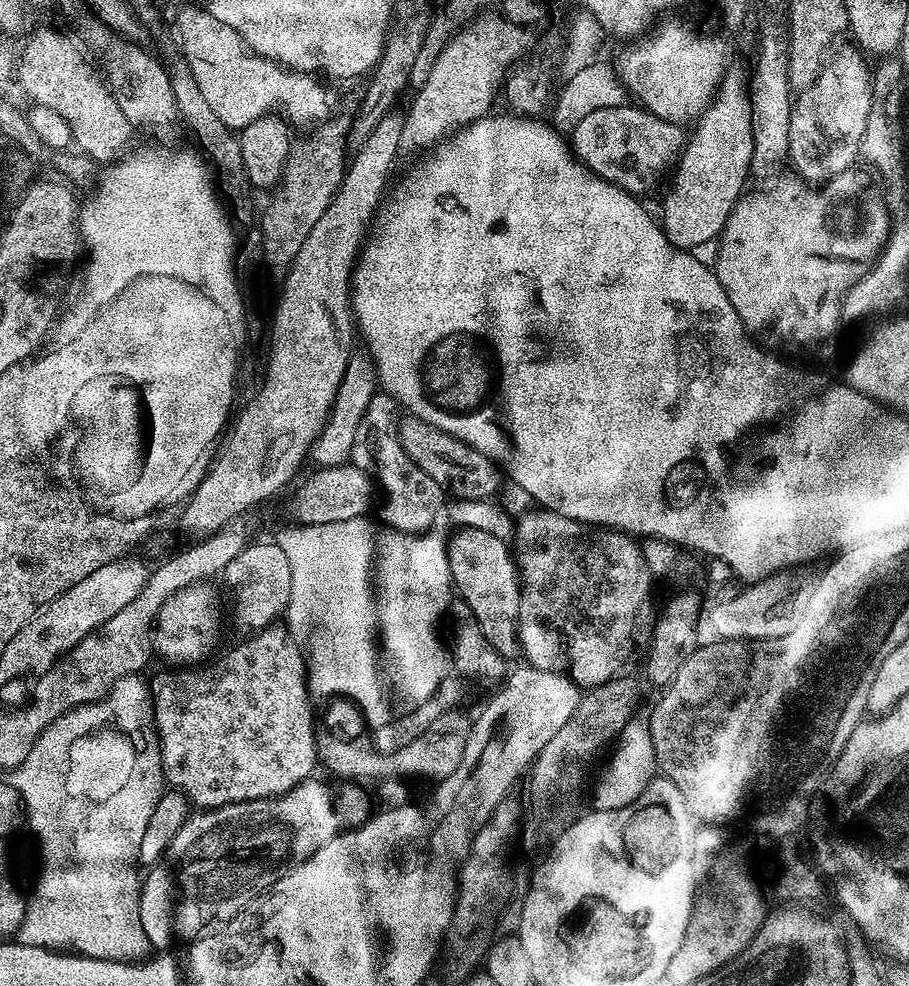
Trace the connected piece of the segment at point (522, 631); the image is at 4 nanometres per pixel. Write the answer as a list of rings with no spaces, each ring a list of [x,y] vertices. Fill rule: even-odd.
[[[535,510],[528,512],[521,520],[514,524],[514,567],[518,573],[518,587],[520,589],[520,622],[518,635],[520,638],[520,650],[527,667],[542,672],[558,672],[567,674],[581,689],[591,690],[601,688],[606,682],[616,679],[625,671],[624,663],[628,655],[634,652],[632,635],[634,634],[634,614],[649,599],[648,587],[654,584],[654,579],[641,552],[641,545],[633,537],[611,530],[601,530],[595,526],[580,524],[576,520],[566,518],[562,514],[554,514],[547,510]]]

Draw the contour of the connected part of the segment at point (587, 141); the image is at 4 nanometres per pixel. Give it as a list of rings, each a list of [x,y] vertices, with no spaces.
[[[625,106],[623,108],[607,108],[594,110],[594,114],[586,114],[582,122],[572,127],[570,133],[570,147],[581,163],[589,171],[601,177],[607,184],[626,190],[633,194],[648,192],[664,176],[664,171],[675,165],[684,151],[686,145],[685,129],[678,124],[671,124],[668,120],[658,118],[652,112],[647,112],[643,107]]]

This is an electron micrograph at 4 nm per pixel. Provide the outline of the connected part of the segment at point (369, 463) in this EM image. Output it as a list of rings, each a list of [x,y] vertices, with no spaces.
[[[379,391],[372,396],[370,406],[364,412],[364,420],[359,424],[356,434],[354,434],[354,444],[351,446],[349,463],[356,469],[372,477],[377,487],[384,491],[384,501],[379,501],[378,512],[380,508],[379,519],[395,532],[424,533],[435,520],[436,512],[439,511],[446,500],[444,489],[438,486],[425,471],[418,470],[416,464],[408,462],[407,456],[401,448],[398,437],[397,418],[398,405],[391,395],[385,391]]]

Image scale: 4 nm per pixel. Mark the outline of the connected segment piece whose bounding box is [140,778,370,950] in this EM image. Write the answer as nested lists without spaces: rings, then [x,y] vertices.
[[[316,779],[304,780],[294,786],[294,790],[274,800],[238,802],[221,808],[196,810],[189,815],[182,830],[174,834],[174,842],[170,842],[164,851],[164,859],[147,869],[148,877],[143,877],[140,886],[140,921],[153,949],[167,949],[164,947],[171,942],[172,935],[199,937],[212,919],[216,922],[233,920],[271,885],[281,870],[293,862],[306,860],[311,852],[318,850],[318,846],[333,840],[341,832],[366,823],[370,809],[368,796],[360,789],[363,787],[348,782],[341,792],[335,792],[330,785]]]

